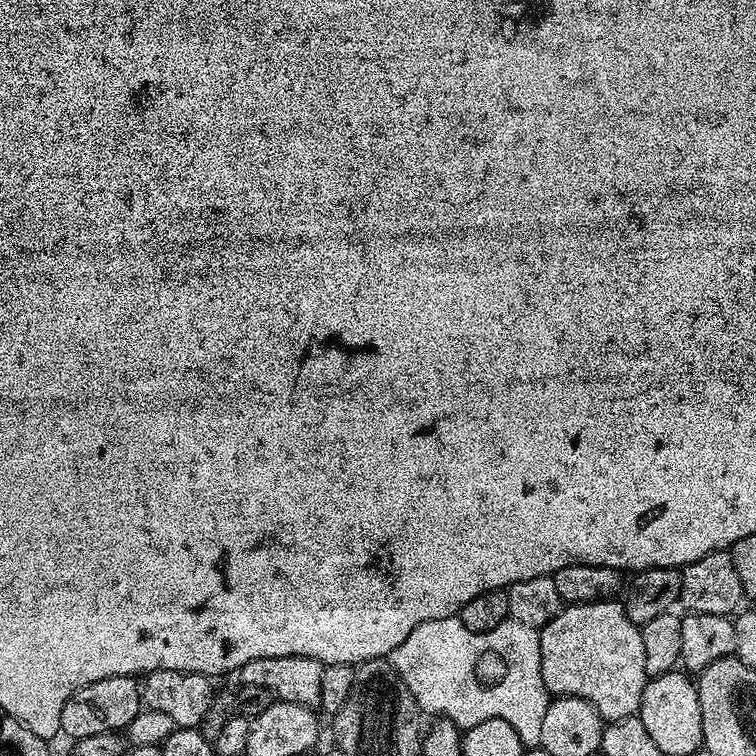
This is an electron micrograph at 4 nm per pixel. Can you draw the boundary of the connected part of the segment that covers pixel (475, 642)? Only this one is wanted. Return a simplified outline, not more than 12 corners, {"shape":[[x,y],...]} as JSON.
{"shape":[[422,622],[390,659],[421,713],[540,748],[537,629]]}

